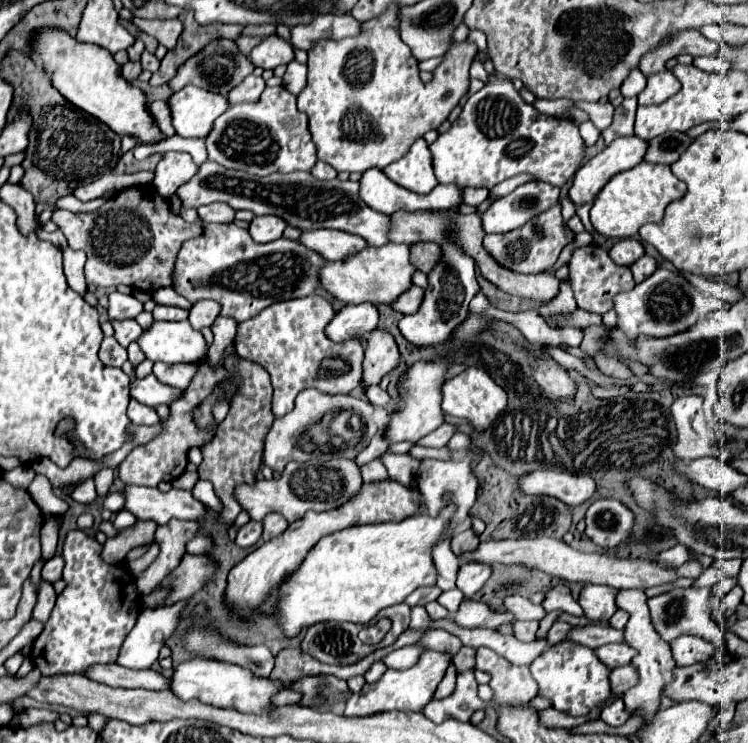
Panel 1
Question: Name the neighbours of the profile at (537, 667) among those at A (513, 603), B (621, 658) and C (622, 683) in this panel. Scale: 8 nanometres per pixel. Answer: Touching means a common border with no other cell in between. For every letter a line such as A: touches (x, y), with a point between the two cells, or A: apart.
A: apart
B: touches (601, 660)
C: touches (609, 681)

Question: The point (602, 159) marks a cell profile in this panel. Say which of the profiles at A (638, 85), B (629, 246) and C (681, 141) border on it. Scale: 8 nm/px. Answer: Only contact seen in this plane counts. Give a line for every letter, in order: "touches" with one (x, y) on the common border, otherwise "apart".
A: apart
B: apart
C: touches (646, 150)

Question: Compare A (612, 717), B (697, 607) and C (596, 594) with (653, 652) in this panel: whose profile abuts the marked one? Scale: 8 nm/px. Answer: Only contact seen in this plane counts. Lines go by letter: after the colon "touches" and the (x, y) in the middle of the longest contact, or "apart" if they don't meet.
A: touches (626, 707)
B: touches (652, 624)
C: touches (615, 600)

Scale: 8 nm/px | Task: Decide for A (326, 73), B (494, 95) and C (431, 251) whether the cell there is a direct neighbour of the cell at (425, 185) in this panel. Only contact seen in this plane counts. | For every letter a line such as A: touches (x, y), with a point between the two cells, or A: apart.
A: touches (403, 154)
B: touches (432, 164)
C: apart

